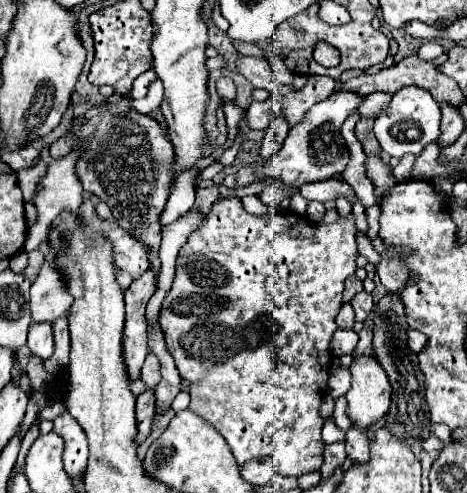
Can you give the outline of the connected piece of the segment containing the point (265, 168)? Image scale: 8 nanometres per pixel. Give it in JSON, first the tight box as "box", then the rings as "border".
{"box":[236,91,362,189],"border":[[[334,91],[332,97],[328,97],[320,105],[314,105],[312,109],[308,109],[304,119],[288,131],[282,149],[278,151],[278,155],[270,163],[260,163],[258,169],[254,169],[250,165],[250,167],[242,167],[238,171],[238,175],[236,175],[238,185],[236,187],[244,187],[244,185],[252,183],[254,171],[258,171],[260,175],[278,179],[286,187],[292,187],[292,189],[298,189],[300,185],[306,185],[306,183],[326,181],[326,179],[332,179],[336,173],[342,173],[350,161],[350,153],[346,147],[346,141],[342,139],[342,135],[338,131],[340,131],[342,123],[346,121],[346,117],[350,115],[350,111],[360,105],[360,101],[362,101],[360,95]]]}

